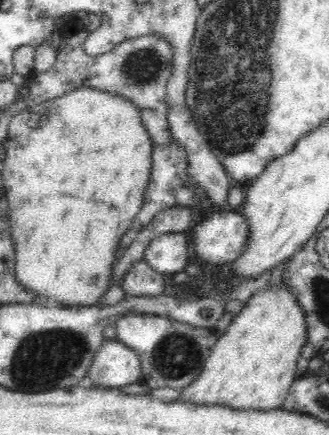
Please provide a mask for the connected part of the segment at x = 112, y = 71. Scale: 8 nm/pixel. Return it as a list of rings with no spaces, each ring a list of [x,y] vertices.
[[[71,19],[69,33],[61,34],[62,42],[56,51],[57,61],[45,73],[33,72],[29,91],[29,102],[41,104],[59,98],[79,87],[89,86],[133,102],[140,109],[144,127],[149,132],[154,146],[167,145],[173,139],[168,123],[167,83],[173,75],[173,51],[169,41],[158,33],[149,33],[138,38],[125,40],[115,49],[90,57],[85,50],[85,41],[89,33],[77,31],[79,20]]]

